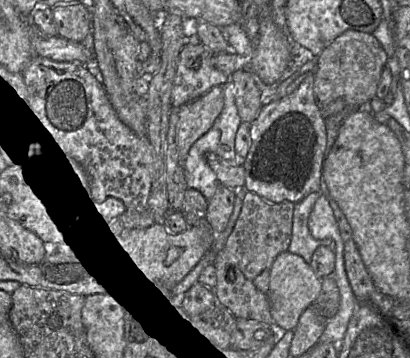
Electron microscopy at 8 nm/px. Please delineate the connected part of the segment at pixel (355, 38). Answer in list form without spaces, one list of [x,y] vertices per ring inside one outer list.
[[[356,30],[339,35],[316,59],[313,87],[320,110],[321,106],[337,98],[342,98],[348,107],[367,106],[376,97],[382,71],[388,62],[388,56],[375,36]]]

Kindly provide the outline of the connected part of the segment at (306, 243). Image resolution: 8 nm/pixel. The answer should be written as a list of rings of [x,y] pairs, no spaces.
[[[310,193],[294,206],[291,241],[288,250],[292,254],[299,255],[306,263],[311,261],[315,249],[326,246],[335,250],[335,243],[331,239],[316,240],[308,228],[308,219],[311,210],[319,198],[319,193]]]

